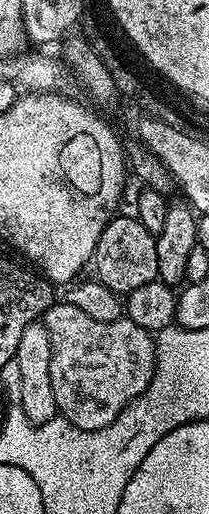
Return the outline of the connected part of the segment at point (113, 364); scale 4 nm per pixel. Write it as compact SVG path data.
M55 302L50 305L50 309L44 313L44 323L48 334L50 335L50 349L52 350L52 366L50 373L52 374L52 394L56 394L56 406L59 413L68 422L72 422L72 426L76 426L80 430L100 430L104 426L108 426L126 409L127 404L131 404L140 393L146 388L148 382L154 373L154 336L145 332L140 326L136 326L136 322L125 318L117 320L97 320L96 318L88 318L88 314L84 314L84 310L80 310L76 306L65 302Z

